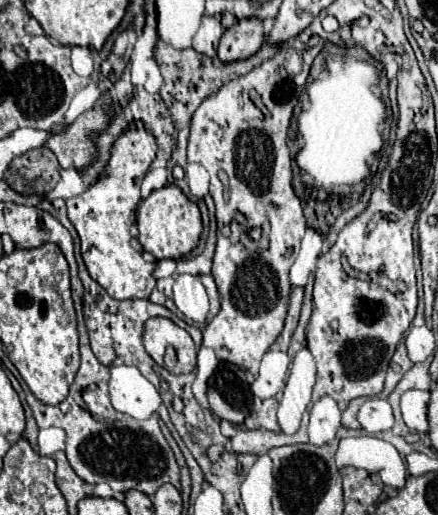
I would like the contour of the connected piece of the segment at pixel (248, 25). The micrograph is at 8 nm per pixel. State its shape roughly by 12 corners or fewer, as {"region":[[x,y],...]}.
{"region":[[241,19],[219,41],[221,63],[247,59],[265,43],[261,19]]}

